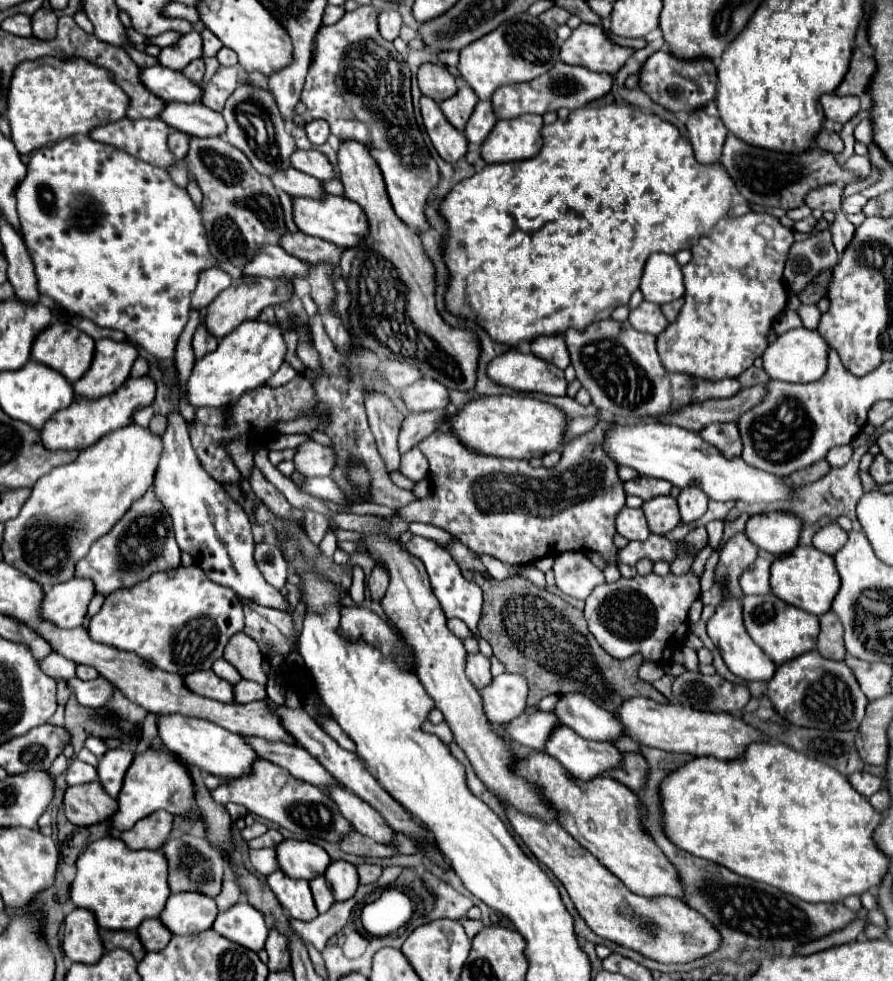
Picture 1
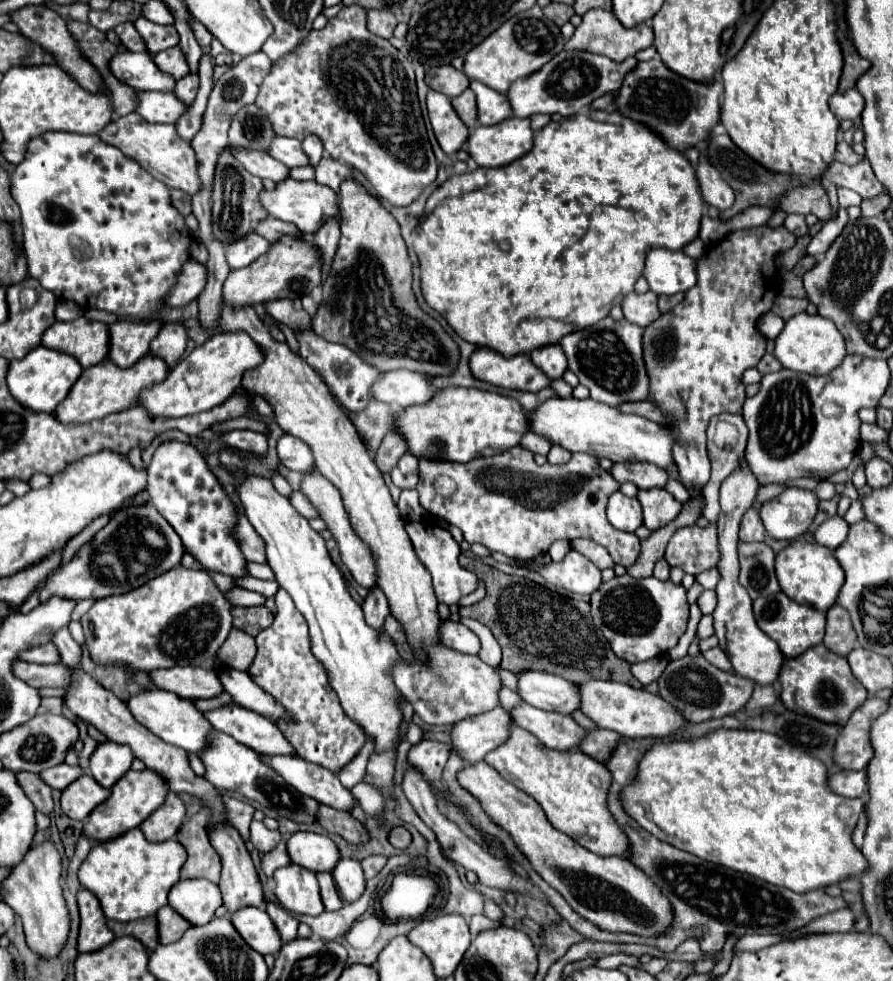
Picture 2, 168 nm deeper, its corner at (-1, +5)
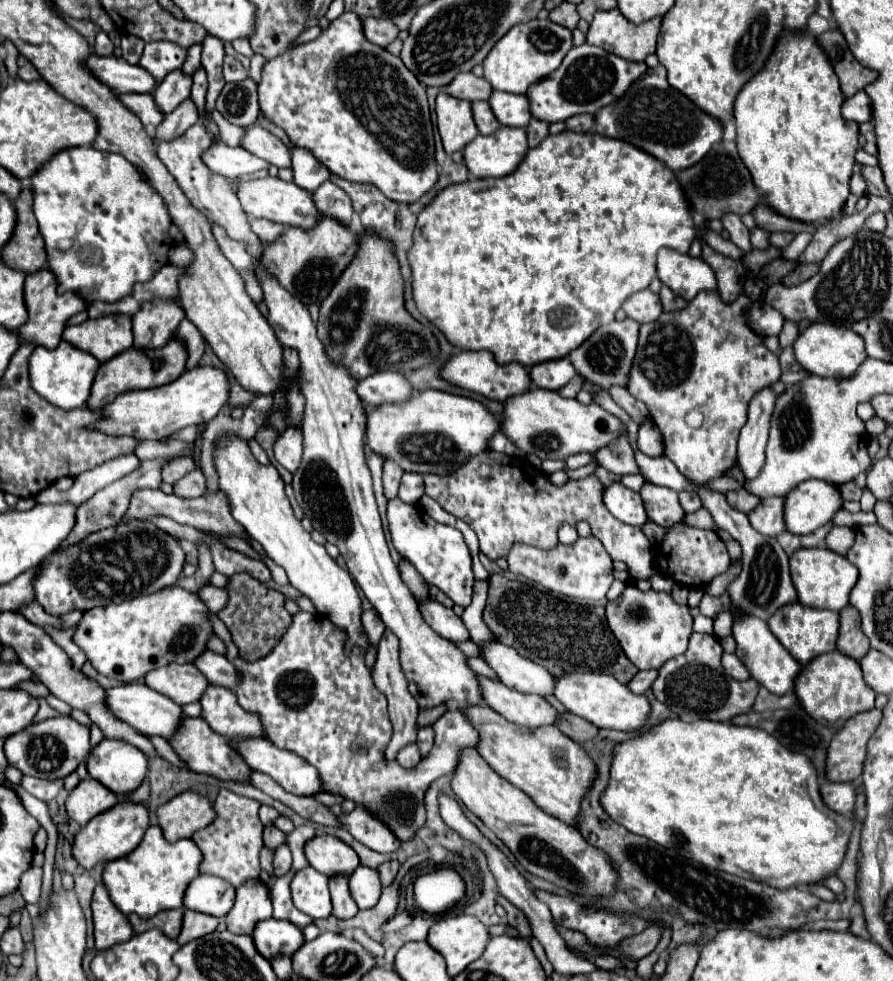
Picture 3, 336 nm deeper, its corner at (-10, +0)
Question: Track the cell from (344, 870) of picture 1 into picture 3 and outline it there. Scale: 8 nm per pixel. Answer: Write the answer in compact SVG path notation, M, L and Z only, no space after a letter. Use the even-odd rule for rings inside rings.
M358 866L350 878L348 878L348 884L350 884L350 894L354 898L354 902L358 904L358 908L372 908L376 906L378 898L380 898L380 892L382 892L382 886L380 886L380 878L378 878L378 872L374 868L368 868L368 866Z

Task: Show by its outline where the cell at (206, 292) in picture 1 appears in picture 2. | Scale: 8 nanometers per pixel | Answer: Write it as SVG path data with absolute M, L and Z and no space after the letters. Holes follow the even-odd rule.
M189 259L189 263L183 263L183 271L179 271L179 279L175 281L175 287L171 287L171 291L167 293L165 303L171 307L183 307L199 297L205 283L207 283L205 265Z

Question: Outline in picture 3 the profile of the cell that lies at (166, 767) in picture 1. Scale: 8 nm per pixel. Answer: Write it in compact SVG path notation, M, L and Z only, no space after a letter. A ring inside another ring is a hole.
M124 794L122 800L112 806L110 810L94 816L74 838L74 858L78 860L80 866L84 868L92 868L98 862L108 862L108 860L116 860L120 856L126 856L128 852L132 852L140 840L144 838L144 832L148 830L150 824L150 810L148 804L140 804L140 802L132 802L130 794Z

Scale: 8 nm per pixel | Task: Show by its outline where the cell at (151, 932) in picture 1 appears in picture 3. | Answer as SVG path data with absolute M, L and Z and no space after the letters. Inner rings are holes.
M184 910L184 918L182 918L182 930L178 936L178 944L184 946L190 940L196 940L204 934L214 932L218 926L218 920L214 916L204 916L200 912L192 912L192 910Z

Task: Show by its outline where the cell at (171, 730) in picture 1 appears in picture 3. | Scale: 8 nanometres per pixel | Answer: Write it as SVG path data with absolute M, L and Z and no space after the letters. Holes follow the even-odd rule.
M120 684L112 690L106 692L106 702L110 706L110 710L124 722L128 722L130 726L134 726L138 732L146 734L146 736L160 736L164 740L170 740L180 724L182 724L182 706L178 706L172 698L158 694L156 690L144 686L144 684Z

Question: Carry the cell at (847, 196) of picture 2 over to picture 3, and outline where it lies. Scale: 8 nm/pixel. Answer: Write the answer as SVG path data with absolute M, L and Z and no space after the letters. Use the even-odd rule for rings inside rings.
M858 172L852 174L852 180L850 180L850 192L852 192L854 196L858 196L858 198L866 194L866 184L864 184L864 180L862 180L862 176L860 176Z

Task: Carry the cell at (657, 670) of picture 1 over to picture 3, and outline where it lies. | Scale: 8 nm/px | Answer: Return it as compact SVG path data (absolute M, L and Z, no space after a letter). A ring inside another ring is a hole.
M644 670L644 672L638 672L638 674L630 680L628 688L630 688L634 694L644 694L646 690L650 690L650 686L654 684L656 678L658 678L658 670Z

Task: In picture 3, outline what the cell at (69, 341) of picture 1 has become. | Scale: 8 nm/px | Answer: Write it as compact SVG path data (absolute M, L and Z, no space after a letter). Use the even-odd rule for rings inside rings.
M128 316L90 318L78 326L66 326L62 340L90 352L102 364L132 348L132 322Z

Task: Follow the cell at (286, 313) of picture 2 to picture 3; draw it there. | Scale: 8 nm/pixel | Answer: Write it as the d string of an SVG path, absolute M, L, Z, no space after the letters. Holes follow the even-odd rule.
M246 270L246 274L244 274L244 282L246 282L246 292L248 292L248 296L252 296L256 304L258 304L258 302L264 302L262 286L260 286L260 282L254 278L252 270Z

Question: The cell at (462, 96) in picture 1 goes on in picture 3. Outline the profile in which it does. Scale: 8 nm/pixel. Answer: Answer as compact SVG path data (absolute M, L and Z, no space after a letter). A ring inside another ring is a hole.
M484 100L472 102L472 114L474 114L474 122L476 122L480 134L492 134L500 128L496 118L492 116L492 108L488 106L488 102L484 102Z

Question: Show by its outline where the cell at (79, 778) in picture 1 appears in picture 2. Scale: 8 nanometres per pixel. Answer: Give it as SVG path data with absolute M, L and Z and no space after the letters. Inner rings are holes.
M61 763L61 765L57 765L57 767L51 767L51 769L47 769L47 771L43 771L43 773L39 773L39 777L41 777L41 781L43 783L47 783L51 789L65 789L69 783L73 783L77 777L81 777L83 775L83 769L79 769L79 767L69 767L69 765L65 765L65 763Z

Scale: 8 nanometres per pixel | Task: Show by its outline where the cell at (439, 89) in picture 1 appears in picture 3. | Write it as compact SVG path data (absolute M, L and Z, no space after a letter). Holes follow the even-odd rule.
M462 72L444 90L454 98L472 102L472 100L488 100L492 86L484 78L476 78L472 72Z

